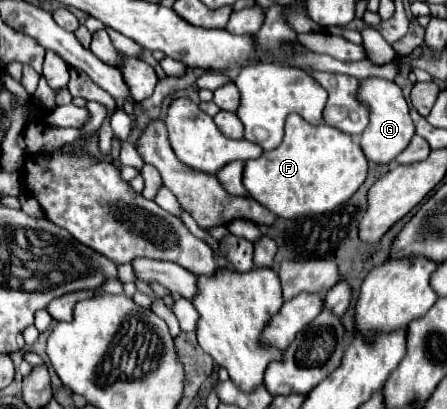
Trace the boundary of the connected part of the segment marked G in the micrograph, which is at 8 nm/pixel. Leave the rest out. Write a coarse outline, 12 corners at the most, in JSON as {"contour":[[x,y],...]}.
{"contour":[[359,81],[369,107],[359,141],[365,157],[393,163],[415,127],[393,81]]}

